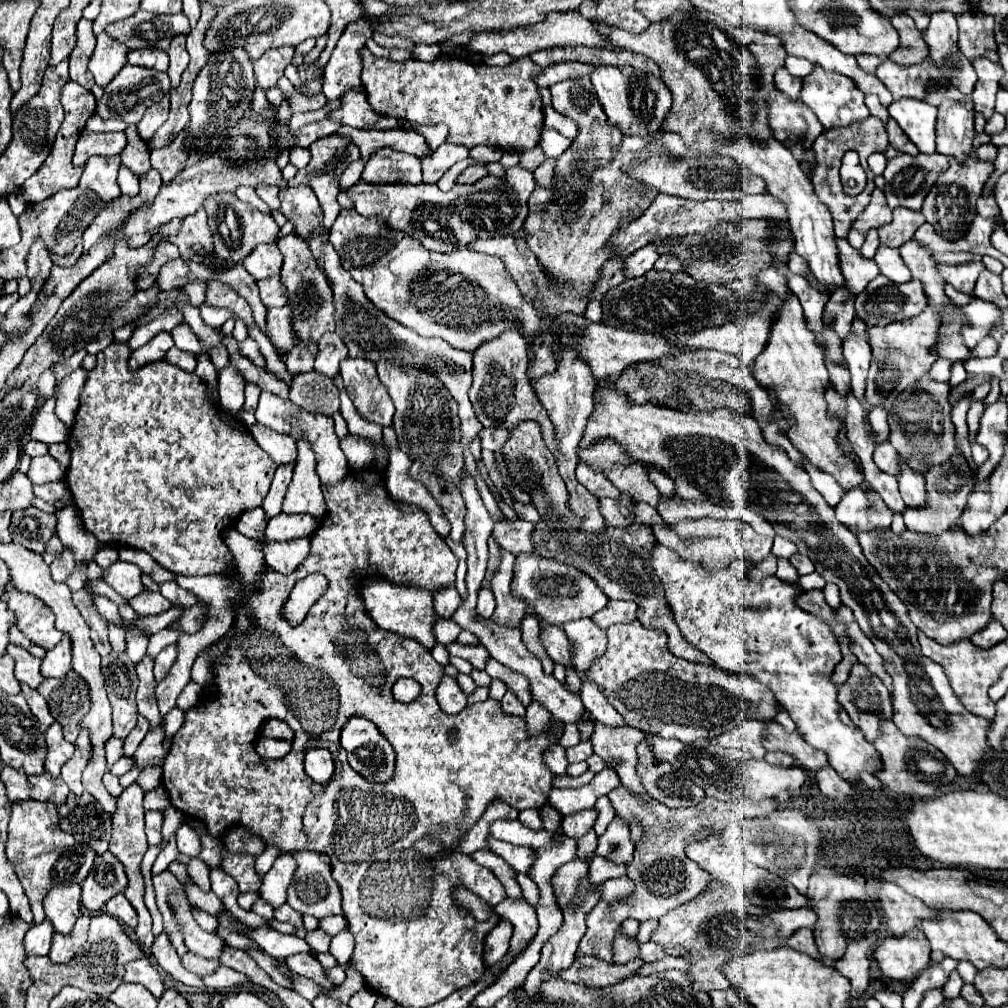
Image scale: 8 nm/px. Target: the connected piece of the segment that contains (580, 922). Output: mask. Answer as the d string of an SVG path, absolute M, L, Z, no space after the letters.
M583 887L583 891L579 893L577 901L579 901L579 907L577 907L575 911L565 911L565 915L563 915L563 917L565 917L565 919L563 919L563 927L543 945L541 961L529 971L527 981L525 981L525 985L523 985L523 989L525 989L527 995L539 995L539 993L541 993L541 985L543 985L545 981L549 981L551 977L561 975L561 973L563 973L567 967L571 967L571 963L575 961L575 947L577 947L577 941L583 937L583 931L585 931L585 915L589 913L589 909L595 907L595 903L597 903L597 893L595 893L595 891L589 891L587 887Z

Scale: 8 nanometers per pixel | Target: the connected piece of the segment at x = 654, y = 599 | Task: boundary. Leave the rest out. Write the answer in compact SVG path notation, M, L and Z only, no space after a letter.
M537 421L519 423L519 427L511 431L509 443L505 443L503 455L509 471L513 473L513 479L531 495L531 503L541 515L541 521L533 529L535 553L545 555L545 559L559 559L567 565L579 567L583 573L595 579L595 583L609 599L635 601L639 605L639 621L649 629L665 631L669 635L667 645L675 657L683 657L695 663L711 663L701 651L695 651L695 647L691 647L691 643L679 635L679 627L675 627L675 619L663 595L661 579L651 565L651 553L657 543L653 529L649 525L629 525L623 529L607 525L607 533L603 535L581 533L579 521L567 511L567 489L555 467L555 457L545 447Z

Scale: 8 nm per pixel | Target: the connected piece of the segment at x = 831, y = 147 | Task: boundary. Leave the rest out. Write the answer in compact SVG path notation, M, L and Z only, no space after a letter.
M869 117L867 123L863 123L863 127L837 127L837 129L829 129L829 131L823 131L817 141L813 143L813 153L815 153L815 171L811 173L811 181L813 181L813 187L815 187L815 193L819 197L819 201L831 211L833 215L833 223L835 223L835 235L837 237L845 237L851 229L851 225L855 223L855 219L859 217L859 213L867 207L867 197L849 197L843 190L843 186L840 180L840 166L841 157L843 153L849 149L858 150L860 156L860 162L865 171L867 171L868 163L867 159L872 153L884 153L889 147L887 131L885 131L885 125L875 119L875 117Z

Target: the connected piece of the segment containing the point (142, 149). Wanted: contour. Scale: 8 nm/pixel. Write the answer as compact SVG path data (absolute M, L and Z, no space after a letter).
M129 125L125 129L127 135L127 147L121 153L121 161L123 165L127 165L137 177L143 177L149 173L151 163L149 163L149 151L147 151L147 143L143 143L139 139L139 133L135 129L135 125Z

